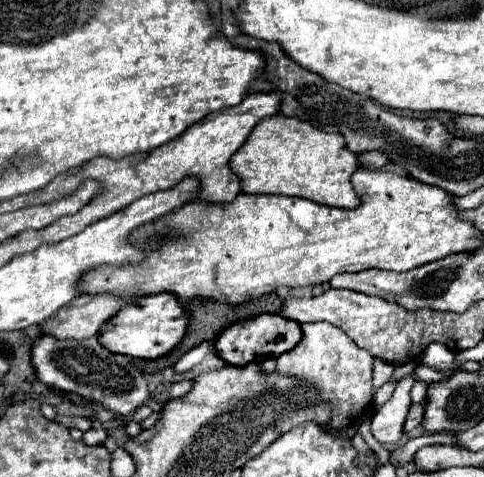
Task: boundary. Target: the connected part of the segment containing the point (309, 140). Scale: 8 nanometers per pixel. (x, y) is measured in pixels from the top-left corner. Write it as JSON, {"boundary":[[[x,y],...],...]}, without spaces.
{"boundary":[[[276,114],[276,116],[262,120],[252,130],[246,144],[232,156],[230,168],[240,176],[242,192],[248,192],[248,194],[300,196],[300,198],[308,198],[312,202],[336,206],[336,208],[358,208],[360,206],[360,198],[356,196],[352,182],[350,182],[350,176],[360,168],[360,162],[358,162],[358,154],[348,150],[344,136],[320,132],[308,122],[286,118],[284,114]]]}

